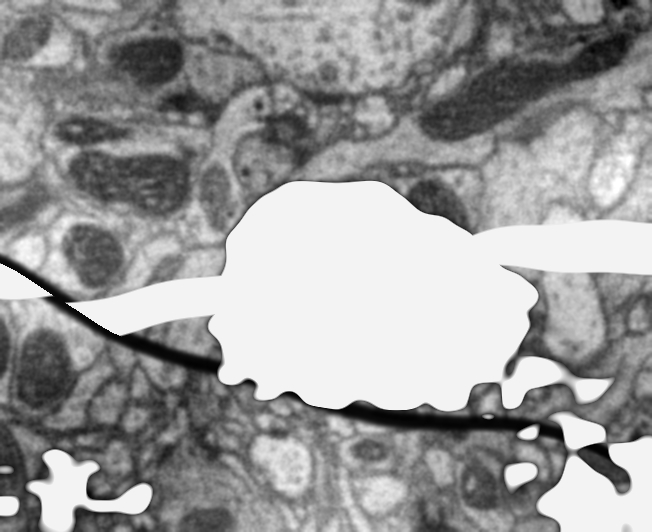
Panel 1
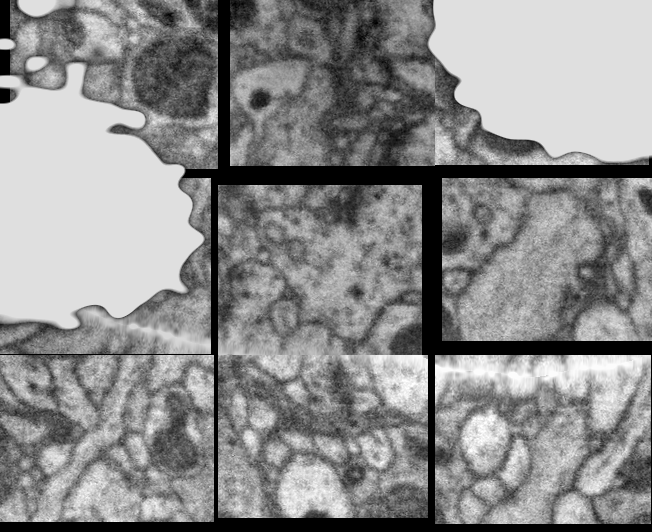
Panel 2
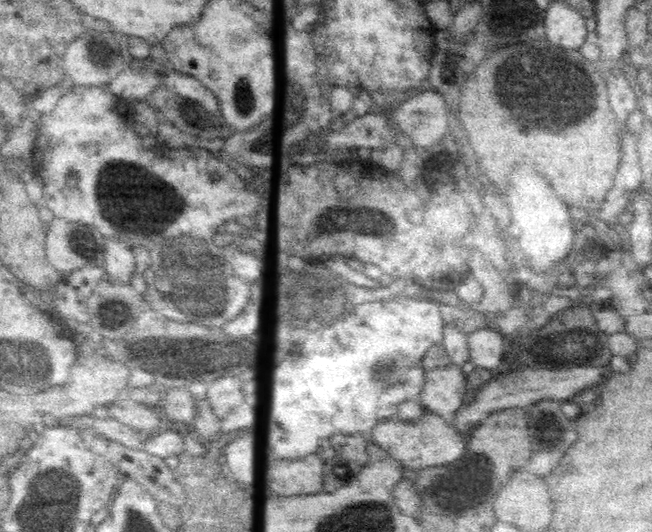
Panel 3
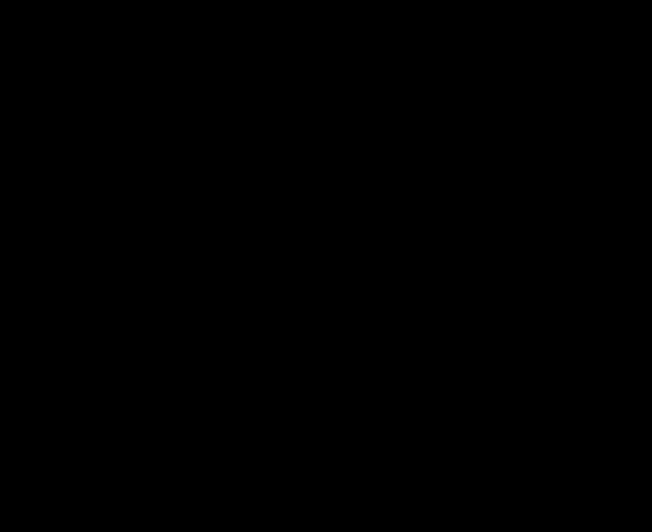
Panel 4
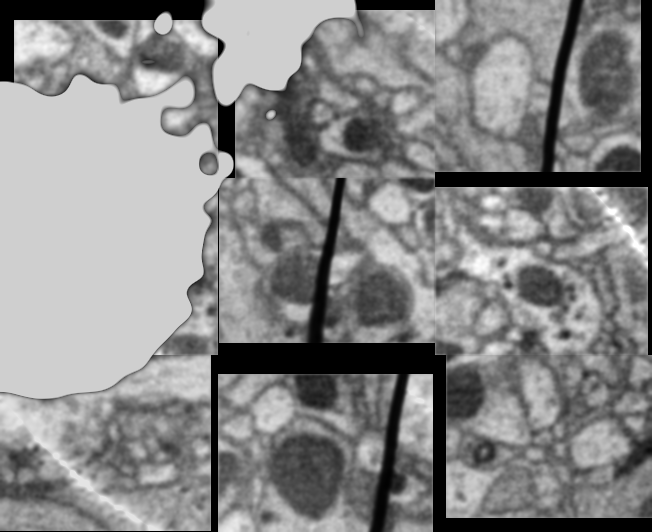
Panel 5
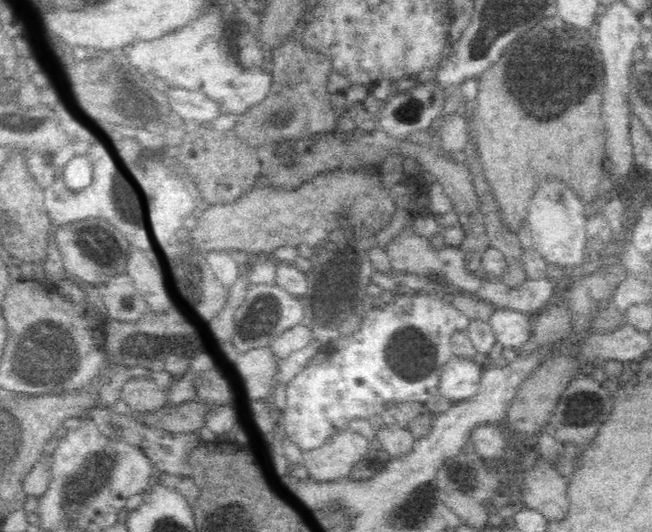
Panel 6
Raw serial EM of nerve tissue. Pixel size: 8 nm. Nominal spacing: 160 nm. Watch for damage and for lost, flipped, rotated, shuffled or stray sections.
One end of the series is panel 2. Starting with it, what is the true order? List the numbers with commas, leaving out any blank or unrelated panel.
2, 1, 5, 6, 3

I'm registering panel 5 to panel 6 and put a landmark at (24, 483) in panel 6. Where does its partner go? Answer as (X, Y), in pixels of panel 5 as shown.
(630, 312)

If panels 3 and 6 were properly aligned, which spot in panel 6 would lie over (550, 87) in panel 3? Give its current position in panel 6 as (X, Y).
(558, 57)

